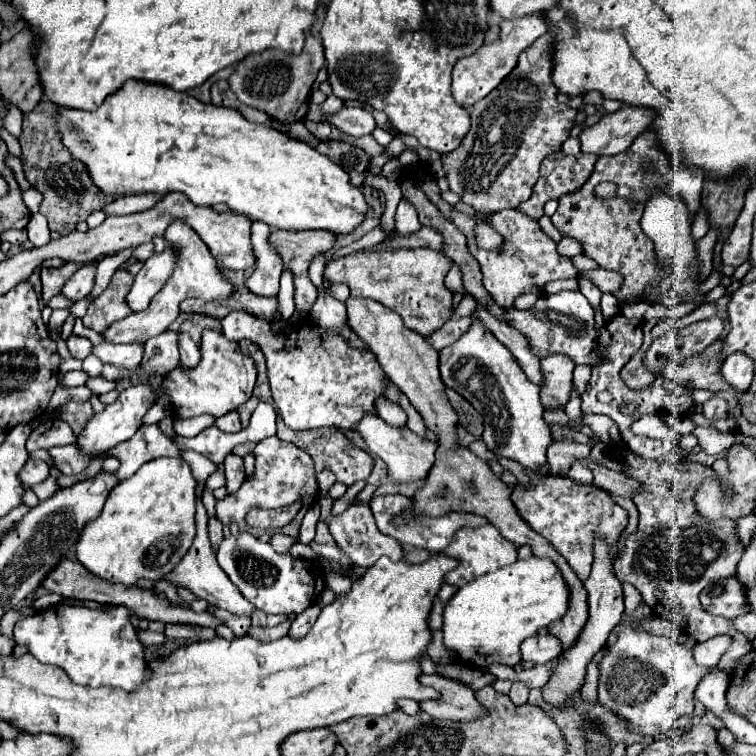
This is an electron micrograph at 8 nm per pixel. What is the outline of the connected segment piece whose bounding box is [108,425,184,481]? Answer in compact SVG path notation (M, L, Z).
M144 425L132 439L110 449L108 455L120 459L120 469L116 475L120 481L124 481L132 477L142 463L148 463L156 457L178 457L180 449L184 449L184 437L176 435L172 441L162 435L158 425Z

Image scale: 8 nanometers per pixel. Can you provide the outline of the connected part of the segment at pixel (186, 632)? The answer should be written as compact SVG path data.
M166 625L166 637L200 641L200 639L216 637L216 629L204 629L204 627L194 627L194 625Z

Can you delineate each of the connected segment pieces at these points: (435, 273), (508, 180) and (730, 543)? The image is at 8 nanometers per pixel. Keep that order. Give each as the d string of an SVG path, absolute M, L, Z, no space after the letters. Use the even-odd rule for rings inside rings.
M426 247L400 249L388 253L352 253L326 265L324 277L330 283L346 283L354 297L368 297L384 307L396 311L408 329L414 329L422 337L436 333L452 317L452 293L444 285L444 277L450 271L452 261L442 253Z
M548 33L536 39L526 51L522 51L514 71L490 95L486 95L472 107L472 127L464 137L464 143L456 151L442 155L442 163L450 181L450 191L458 193L464 203L472 205L478 211L480 219L486 219L500 209L516 209L522 201L530 199L532 187L538 181L538 169L542 159L560 151L562 143L570 135L570 129L574 127L578 111L556 101L558 89L550 79L552 73L550 53L552 35Z
M626 445L606 447L604 453L610 459L622 463L626 467L624 473L632 479L638 479L638 483L644 483L646 489L638 491L632 497L640 513L640 523L638 529L626 537L624 551L616 557L612 567L614 575L620 579L620 583L634 585L646 605L674 607L676 613L670 615L670 621L678 625L684 633L692 635L698 643L708 641L716 635L730 635L732 647L722 655L718 663L718 669L730 675L732 667L736 667L736 663L754 647L748 639L744 639L744 635L740 635L740 631L736 631L732 621L716 615L706 615L698 599L700 591L708 583L716 583L716 579L734 575L736 565L744 553L744 545L736 539L736 523L732 519L708 521L700 517L694 509L694 489L702 479L712 475L712 469L696 461L684 461L676 453L676 449L662 461L644 461ZM672 483L678 483L676 493L670 491Z

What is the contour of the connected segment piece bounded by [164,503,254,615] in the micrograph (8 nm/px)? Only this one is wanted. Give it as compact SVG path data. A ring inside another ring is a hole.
M198 503L198 511L196 511L196 529L198 529L198 533L196 533L192 547L188 549L184 559L178 563L178 567L174 571L170 571L168 577L164 577L164 579L174 587L190 589L198 599L206 599L210 605L216 605L216 607L226 609L236 615L252 615L252 611L254 611L252 603L248 603L240 595L240 591L236 591L236 587L232 585L228 575L224 575L224 571L216 563L216 553L214 553L210 539L208 539L208 515L206 515L206 509L202 503Z

